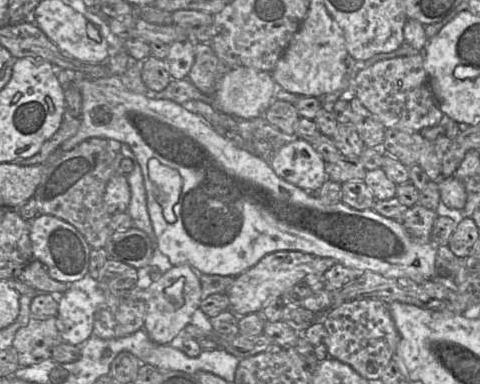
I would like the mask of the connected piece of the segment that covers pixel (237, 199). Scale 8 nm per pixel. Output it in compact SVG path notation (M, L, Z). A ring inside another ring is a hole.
M75 72L76 87L82 96L82 110L80 114L80 127L77 133L61 145L62 153L73 149L82 141L91 137L100 137L107 140L116 140L127 144L134 152L142 170L150 217L154 227L157 247L167 256L172 265L186 264L190 266L199 277L201 274L237 277L255 266L264 256L276 251L299 251L315 257L331 258L336 263L358 271L373 271L386 278L406 277L417 283L422 283L437 277L437 247L430 241L416 241L412 238L401 222L383 217L372 208L365 210L353 209L342 201L325 202L315 194L283 180L276 175L271 164L245 148L239 148L230 140L218 134L201 117L188 111L182 105L167 99L151 99L145 95L127 90L117 76L100 79L91 79Z

